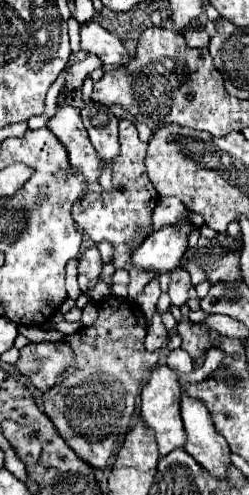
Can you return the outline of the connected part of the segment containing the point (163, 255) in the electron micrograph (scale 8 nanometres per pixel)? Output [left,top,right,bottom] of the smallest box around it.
[132,217,218,275]

